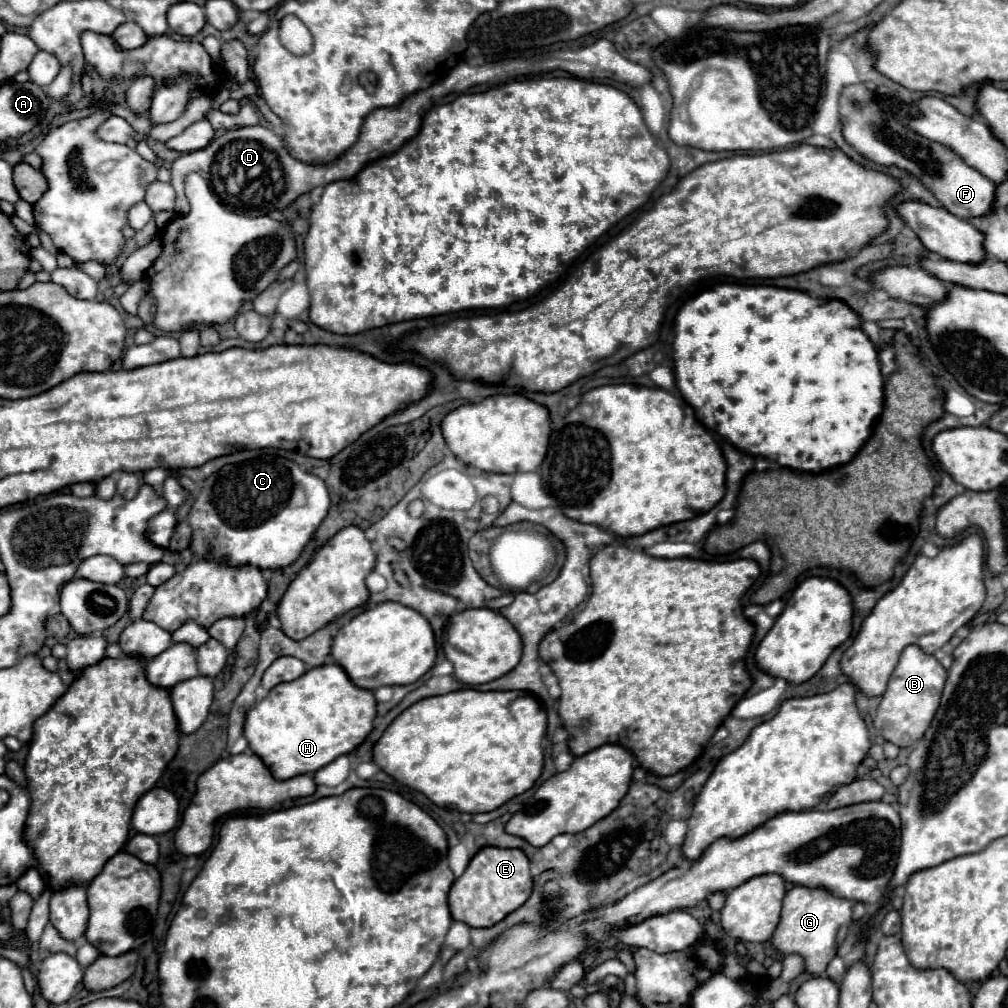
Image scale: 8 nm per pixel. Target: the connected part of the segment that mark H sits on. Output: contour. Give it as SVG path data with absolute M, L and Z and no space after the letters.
M321 665L305 671L299 679L291 683L279 683L279 687L273 687L263 701L259 701L255 707L251 707L251 711L247 711L243 735L249 741L249 749L259 755L263 763L267 763L271 775L283 781L303 773L315 773L339 755L351 753L357 745L365 741L365 737L373 729L375 715L377 701L373 697L373 691L355 687L339 665Z

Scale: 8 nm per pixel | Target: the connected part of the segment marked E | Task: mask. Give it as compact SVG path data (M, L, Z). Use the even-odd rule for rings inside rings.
M483 847L469 863L465 873L455 879L451 891L449 891L449 909L451 917L455 921L467 923L469 927L493 927L501 919L505 919L509 913L519 909L531 895L533 879L529 871L529 859L521 849L499 849L499 847Z

